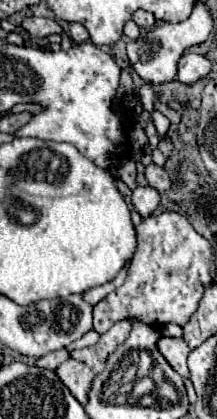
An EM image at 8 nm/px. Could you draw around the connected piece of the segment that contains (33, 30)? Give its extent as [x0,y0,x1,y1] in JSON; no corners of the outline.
[20,17,62,37]

